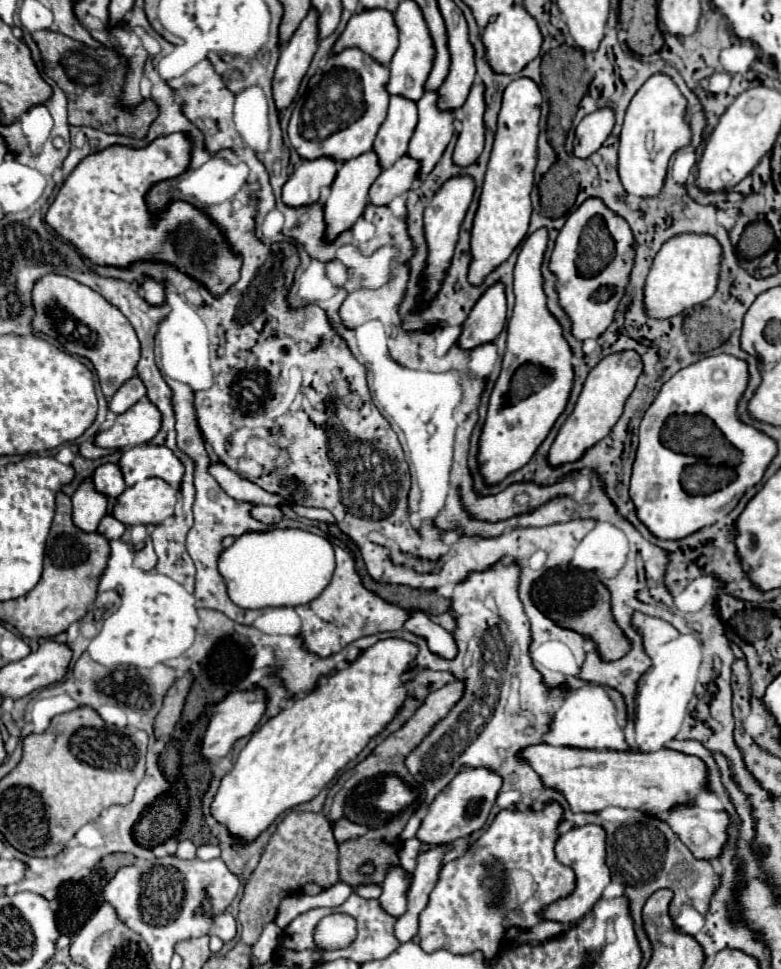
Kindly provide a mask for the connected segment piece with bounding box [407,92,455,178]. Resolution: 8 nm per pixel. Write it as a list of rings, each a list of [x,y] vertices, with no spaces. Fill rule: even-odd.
[[[425,92],[419,100],[419,124],[407,148],[407,156],[419,162],[419,178],[435,168],[455,132],[453,112],[441,112],[435,104],[437,92]]]

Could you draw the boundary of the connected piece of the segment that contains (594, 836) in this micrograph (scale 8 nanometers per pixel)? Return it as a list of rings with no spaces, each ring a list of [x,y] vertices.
[[[595,824],[571,828],[567,834],[563,834],[557,840],[555,856],[557,856],[557,862],[561,862],[563,866],[569,866],[575,872],[575,890],[567,898],[559,898],[551,902],[551,906],[547,906],[547,910],[543,910],[539,918],[553,920],[553,922],[575,922],[583,914],[587,914],[587,910],[591,910],[591,906],[601,898],[603,890],[611,882],[609,868],[605,864],[605,830]]]

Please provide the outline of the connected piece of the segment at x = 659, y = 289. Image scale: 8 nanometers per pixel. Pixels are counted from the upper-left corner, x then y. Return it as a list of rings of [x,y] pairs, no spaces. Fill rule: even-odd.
[[[683,234],[667,240],[653,258],[649,276],[645,280],[643,288],[645,314],[655,320],[665,320],[683,314],[687,308],[693,308],[709,300],[717,288],[719,264],[721,264],[721,246],[713,236]]]

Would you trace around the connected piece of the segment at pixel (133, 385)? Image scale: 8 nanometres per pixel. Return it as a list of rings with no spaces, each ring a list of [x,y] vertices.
[[[133,376],[133,378],[129,378],[129,380],[115,392],[115,396],[109,400],[109,410],[115,412],[115,414],[123,414],[123,412],[129,410],[135,402],[139,402],[143,396],[145,396],[145,386],[143,386],[143,382],[141,382],[137,376]]]

